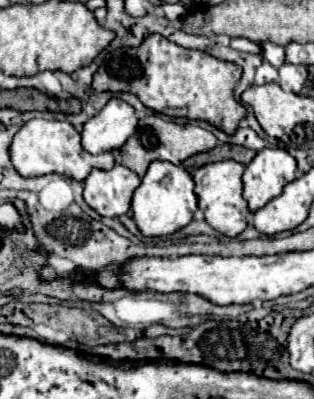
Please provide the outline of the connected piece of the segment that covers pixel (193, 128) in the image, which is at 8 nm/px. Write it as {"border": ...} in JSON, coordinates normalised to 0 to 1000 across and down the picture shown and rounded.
{"border":[[[481,286],[443,298],[430,333],[385,368],[385,409],[417,429],[430,429],[443,444],[455,444],[481,404],[525,398],[545,404],[551,414],[576,414],[589,398],[646,378],[672,378],[685,363],[691,363],[691,343],[659,323],[640,323],[624,306],[573,313],[551,303],[519,303],[503,286]]]}

